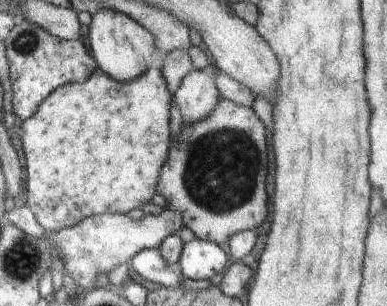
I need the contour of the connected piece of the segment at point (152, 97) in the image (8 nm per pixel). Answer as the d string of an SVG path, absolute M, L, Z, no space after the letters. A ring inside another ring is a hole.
M97 67L90 79L84 83L72 82L57 87L41 103L37 112L25 122L18 125L21 134L20 141L25 154L25 165L27 165L27 205L32 216L47 232L57 232L75 225L83 219L102 214L127 214L133 209L141 208L152 201L157 192L157 185L160 179L161 169L168 161L172 139L170 137L170 109L172 93L168 89L162 71L158 69L147 69L145 73L130 82L119 82L108 74L103 73Z

